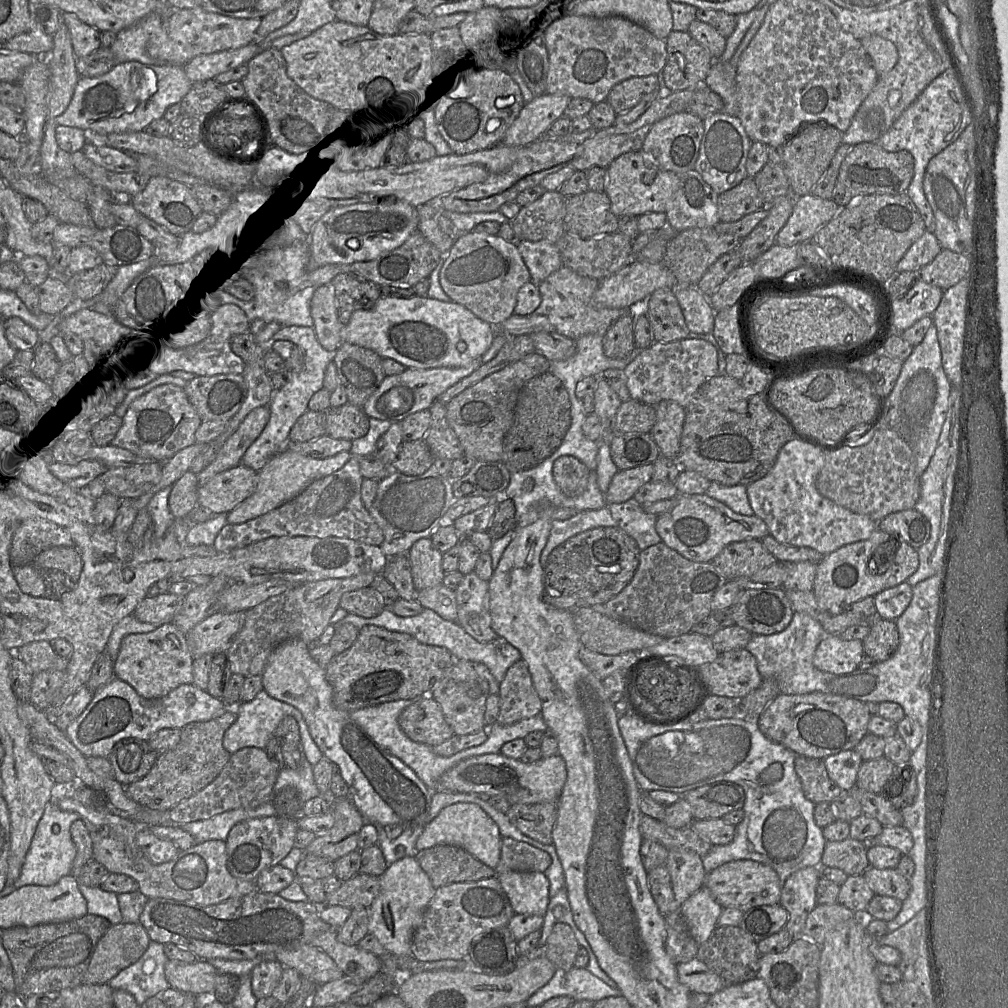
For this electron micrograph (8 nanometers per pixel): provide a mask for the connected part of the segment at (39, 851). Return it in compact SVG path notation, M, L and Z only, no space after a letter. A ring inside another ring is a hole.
M55 802L45 808L26 855L21 874L14 883L15 888L19 889L28 885L51 886L62 877L71 874L76 847L71 837L70 828L72 823L77 820L81 820L80 815L61 810Z

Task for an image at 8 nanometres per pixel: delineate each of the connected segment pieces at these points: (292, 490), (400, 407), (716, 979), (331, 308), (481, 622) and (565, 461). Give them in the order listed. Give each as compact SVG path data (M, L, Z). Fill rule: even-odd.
M289 450L280 451L258 472L258 482L253 494L227 514L228 523L241 524L280 507L300 494L311 482L341 469L350 457L350 451L342 451L324 459L316 459Z
M477 360L469 365L454 368L406 368L400 374L386 376L378 389L365 401L362 410L369 418L401 422L411 414L429 410L442 393L461 379L471 375L481 364L482 360Z
M698 957L688 962L677 964L677 973L679 981L691 993L712 995L726 986L722 978L710 970Z
M332 284L320 286L311 300L314 330L321 346L336 351L341 345L342 325L338 320L335 290Z
M475 571L464 575L464 578L455 590L457 599L457 622L480 642L492 642L499 638L490 623L490 612L488 608L488 581L481 579Z
M561 456L554 462L553 477L564 495L575 497L585 491L589 469L574 456Z

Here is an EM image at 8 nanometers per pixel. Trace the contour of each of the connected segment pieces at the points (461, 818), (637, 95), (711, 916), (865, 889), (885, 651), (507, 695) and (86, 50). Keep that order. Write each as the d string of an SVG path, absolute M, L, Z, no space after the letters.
M459 802L443 808L425 825L417 839L416 848L419 852L440 844L459 846L485 865L495 869L501 857L502 839L498 825L480 806L470 802Z
M661 75L631 77L613 86L606 100L616 114L625 113L635 107L644 95L659 88L662 88Z
M704 885L681 905L680 912L690 935L698 945L707 941L717 927L717 920L723 909Z
M863 874L848 875L846 881L840 886L838 902L866 918L866 909L875 896Z
M878 619L871 623L869 634L863 640L865 655L877 663L889 659L898 649L899 632L893 620Z
M520 659L500 683L498 723L511 725L541 714L542 702L534 687L528 664Z
M63 12L62 21L70 31L76 58L87 57L102 47L101 31L82 22L75 14Z

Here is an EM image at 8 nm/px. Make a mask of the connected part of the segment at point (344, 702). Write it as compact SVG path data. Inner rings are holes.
M366 625L359 630L350 648L333 657L325 672L332 687L334 705L353 712L385 702L429 695L456 661L444 647L421 643L408 633Z

